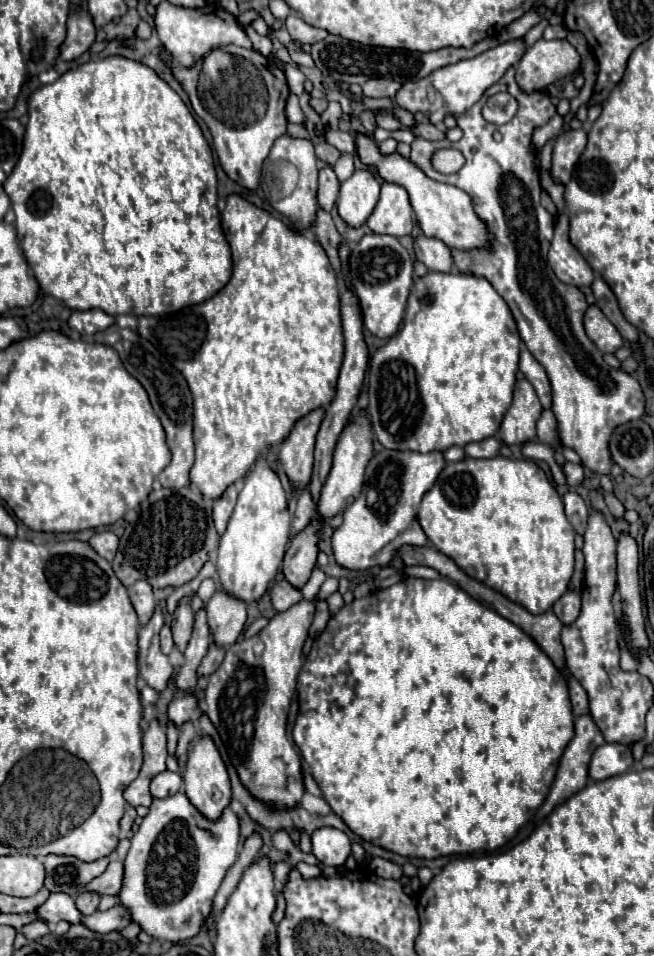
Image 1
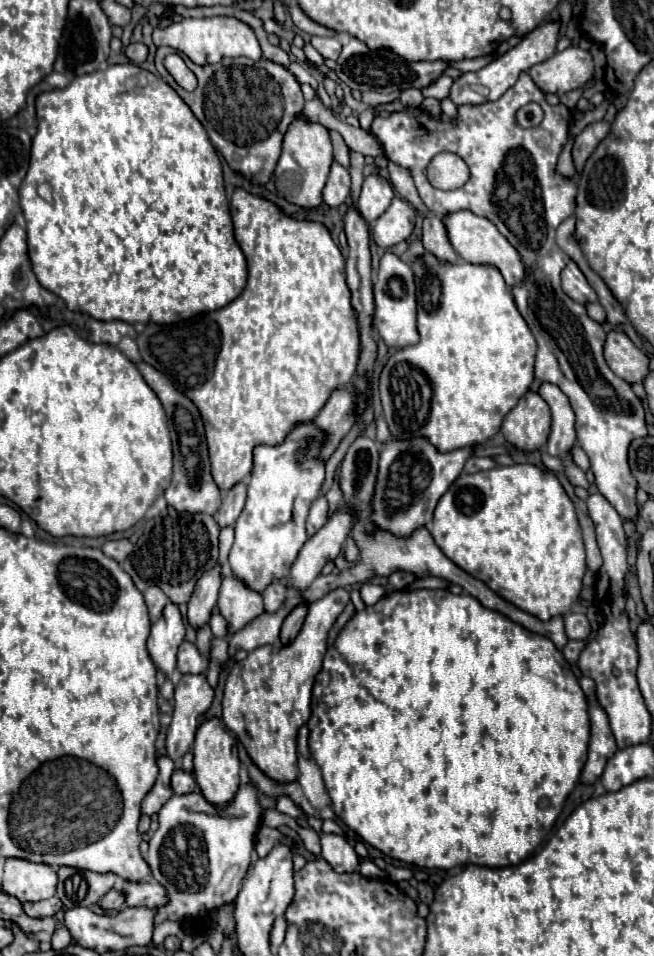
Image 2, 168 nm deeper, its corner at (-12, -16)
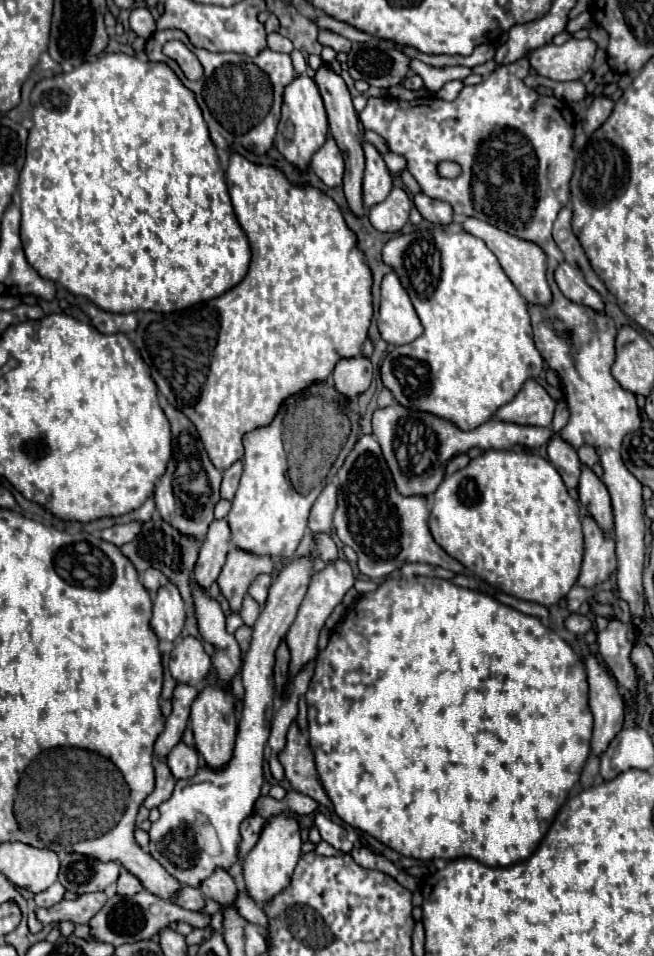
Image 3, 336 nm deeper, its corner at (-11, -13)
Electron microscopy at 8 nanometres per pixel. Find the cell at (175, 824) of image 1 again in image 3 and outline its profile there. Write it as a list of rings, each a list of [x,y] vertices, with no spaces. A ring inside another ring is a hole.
[[[312,557],[298,559],[290,565],[286,565],[278,577],[274,579],[266,605],[256,619],[252,627],[252,641],[250,649],[244,657],[242,667],[242,683],[244,683],[244,711],[242,719],[238,723],[238,735],[234,743],[234,751],[230,761],[220,767],[212,769],[208,765],[202,765],[198,773],[190,779],[180,779],[174,787],[174,793],[170,799],[166,799],[160,809],[160,819],[152,823],[150,827],[150,855],[180,883],[198,887],[202,879],[212,875],[216,867],[230,869],[230,865],[236,861],[238,843],[240,843],[240,823],[252,815],[254,801],[260,797],[260,787],[264,783],[262,775],[262,763],[264,763],[264,747],[270,735],[270,721],[274,713],[274,653],[278,649],[278,643],[290,629],[298,605],[302,603],[302,597],[306,595],[308,583],[312,573]],[[196,813],[204,813],[212,827],[218,833],[220,841],[220,853],[210,855],[204,851],[200,827],[196,823]]]

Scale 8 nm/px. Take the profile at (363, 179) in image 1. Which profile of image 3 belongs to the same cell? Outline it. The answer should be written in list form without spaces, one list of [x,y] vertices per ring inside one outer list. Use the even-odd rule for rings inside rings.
[[[360,139],[360,141],[362,141],[364,157],[366,157],[362,199],[364,199],[364,205],[372,207],[388,197],[388,193],[392,191],[392,177],[390,177],[390,171],[382,159],[382,153],[366,139]]]

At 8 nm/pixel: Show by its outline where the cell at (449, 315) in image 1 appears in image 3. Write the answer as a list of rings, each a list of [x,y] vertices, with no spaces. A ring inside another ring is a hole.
[[[422,221],[410,233],[392,237],[382,249],[382,261],[400,277],[424,325],[424,333],[416,341],[394,347],[382,361],[382,383],[394,393],[398,403],[434,413],[470,431],[488,421],[498,407],[510,403],[526,379],[542,373],[544,361],[532,341],[526,299],[512,285],[482,239],[466,231],[450,231],[442,225]]]

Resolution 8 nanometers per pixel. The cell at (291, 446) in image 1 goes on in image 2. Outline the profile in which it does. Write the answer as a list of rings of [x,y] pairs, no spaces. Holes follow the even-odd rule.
[[[335,390],[327,404],[315,418],[315,426],[327,432],[327,448],[323,448],[323,462],[331,458],[339,442],[355,424],[355,398],[349,390]]]

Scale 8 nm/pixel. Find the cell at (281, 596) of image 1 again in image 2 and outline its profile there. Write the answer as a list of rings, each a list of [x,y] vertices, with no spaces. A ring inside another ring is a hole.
[[[273,582],[267,586],[267,590],[263,592],[263,602],[265,602],[265,612],[269,614],[275,614],[287,600],[287,584],[285,582]]]

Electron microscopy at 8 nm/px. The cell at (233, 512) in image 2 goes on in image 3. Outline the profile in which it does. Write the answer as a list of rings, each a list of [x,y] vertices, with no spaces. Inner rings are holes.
[[[234,461],[234,465],[230,465],[228,469],[224,469],[224,479],[222,479],[222,497],[232,501],[236,489],[238,489],[238,483],[240,483],[240,477],[242,477],[242,461]]]

